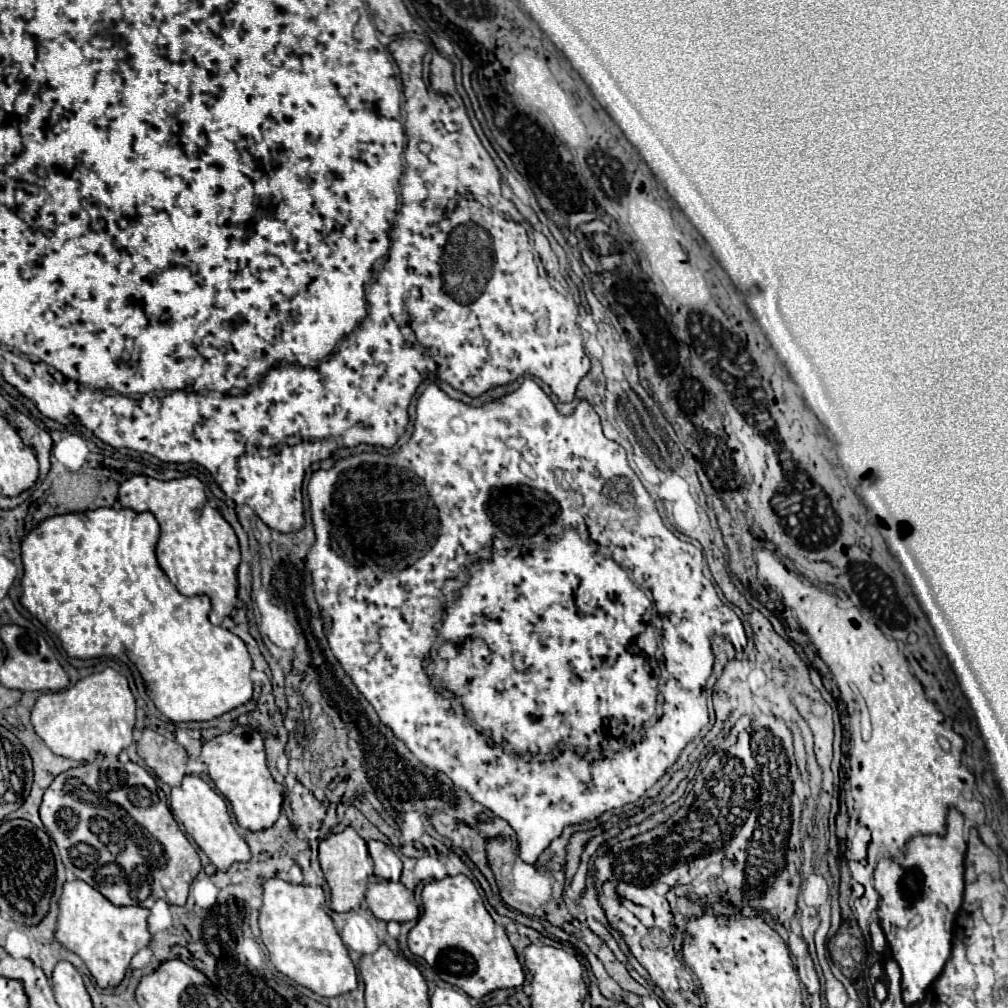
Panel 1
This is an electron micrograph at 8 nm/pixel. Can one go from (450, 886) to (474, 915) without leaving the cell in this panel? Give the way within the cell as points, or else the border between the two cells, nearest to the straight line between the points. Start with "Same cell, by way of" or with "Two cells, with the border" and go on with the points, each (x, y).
Same cell, by way of (459, 907)

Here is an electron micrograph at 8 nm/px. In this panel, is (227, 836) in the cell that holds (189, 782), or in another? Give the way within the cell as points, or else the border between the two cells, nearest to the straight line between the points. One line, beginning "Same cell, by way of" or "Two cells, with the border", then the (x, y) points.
Same cell, by way of (199, 803), (208, 814)

